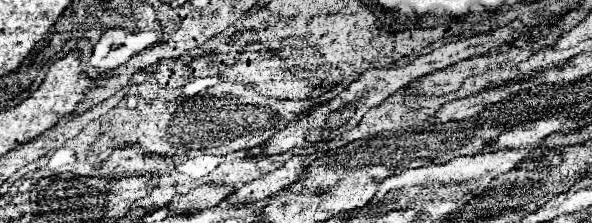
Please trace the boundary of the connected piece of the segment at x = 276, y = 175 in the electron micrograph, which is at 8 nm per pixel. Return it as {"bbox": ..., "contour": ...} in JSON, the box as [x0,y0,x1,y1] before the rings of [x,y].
{"bbox":[225,157,305,203],"contour":[[[291,157],[277,171],[235,189],[231,195],[227,195],[225,203],[253,203],[253,201],[267,199],[269,195],[273,195],[273,193],[285,189],[289,183],[293,183],[301,169],[305,169],[305,157]]]}

